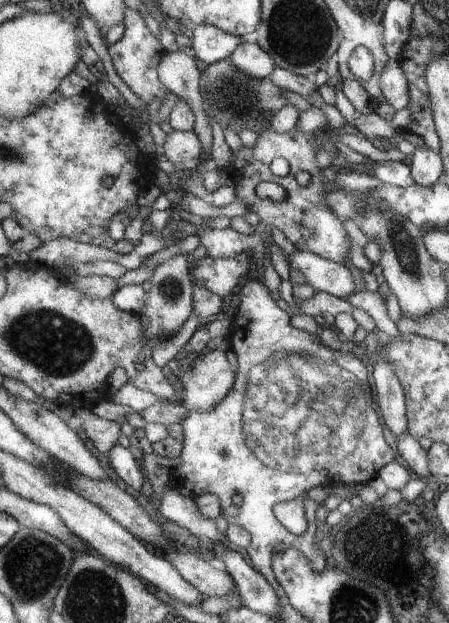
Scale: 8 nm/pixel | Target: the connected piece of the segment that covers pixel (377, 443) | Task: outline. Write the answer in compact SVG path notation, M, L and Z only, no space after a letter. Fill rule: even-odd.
M261 278L248 279L246 283L242 285L240 291L240 303L238 305L239 315L233 320L233 331L231 333L231 349L236 355L234 359L238 366L238 377L235 383L234 389L230 391L230 395L212 411L192 411L189 410L186 419L182 424L185 430L185 444L184 453L178 458L163 458L156 453L145 455L144 467L147 471L147 479L151 484L148 492L153 494L154 497L163 502L166 499L166 495L172 490L178 490L179 492L187 493L190 497L199 497L206 494L218 495L221 499L222 515L226 517L229 523L234 525L242 525L252 535L252 545L247 549L248 555L251 558L252 565L262 575L266 575L266 579L272 583L272 587L278 591L280 589L280 580L276 577L276 571L272 564L274 554L278 552L280 546L283 546L285 550L302 551L304 555L308 555L310 563L313 563L316 571L324 571L328 566L328 559L326 559L326 553L322 549L322 545L318 543L318 531L320 531L320 521L316 519L316 513L320 509L320 503L310 497L310 491L314 487L322 487L326 485L349 485L354 487L356 484L366 484L372 481L374 477L378 477L381 473L381 469L396 461L398 455L402 455L402 451L399 450L399 446L395 446L394 443L390 443L390 436L392 435L390 427L386 425L386 419L383 418L380 406L378 407L378 390L374 391L374 367L370 367L370 361L367 361L367 357L361 350L338 352L334 349L330 349L324 341L318 335L312 335L308 331L300 330L292 323L291 314L289 311L284 311L278 301L272 297L272 293L264 282L260 282ZM237 495L243 495L245 497L244 507L236 511L234 507L234 497ZM295 499L302 499L305 501L306 511L308 514L310 527L308 533L304 535L296 535L290 531L287 531L284 524L278 519L275 512L275 507L279 503L294 501Z

